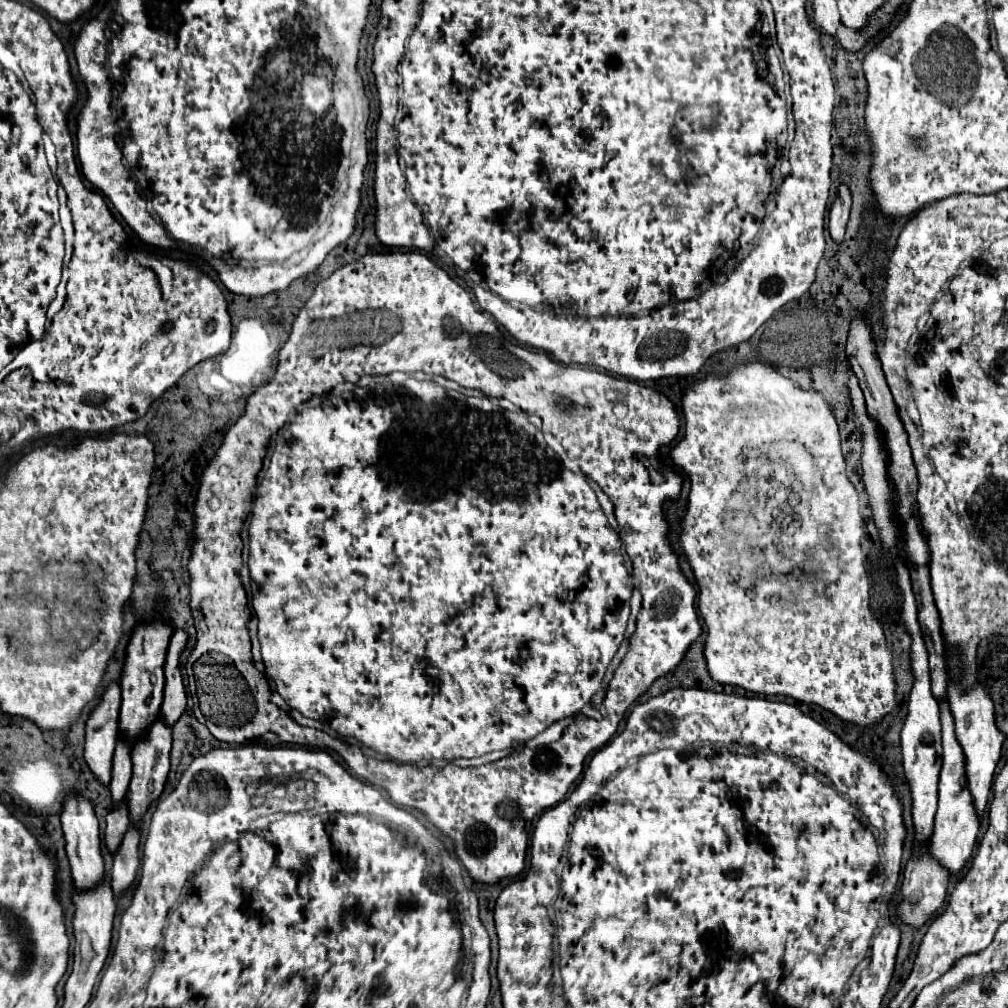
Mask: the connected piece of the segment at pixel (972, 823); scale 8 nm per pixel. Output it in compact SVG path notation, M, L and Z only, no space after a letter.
M939 699L939 707L943 723L943 769L939 779L939 809L935 815L935 829L931 835L931 853L951 873L957 873L963 869L963 865L969 861L973 853L979 833L979 815L975 811L975 803L965 781L965 753L961 751L961 745L957 745L957 737L953 731L955 721L947 699Z

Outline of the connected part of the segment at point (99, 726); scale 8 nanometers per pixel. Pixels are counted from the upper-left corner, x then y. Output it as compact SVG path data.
M111 681L85 723L85 761L101 783L111 781L111 759L119 733L121 689Z

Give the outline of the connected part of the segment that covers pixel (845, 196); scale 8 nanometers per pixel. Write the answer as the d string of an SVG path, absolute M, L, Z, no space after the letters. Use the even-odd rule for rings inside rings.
M841 183L829 211L829 231L835 241L843 241L845 225L849 221L849 211L851 211L851 191L845 183Z

